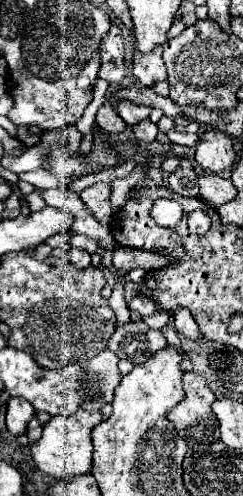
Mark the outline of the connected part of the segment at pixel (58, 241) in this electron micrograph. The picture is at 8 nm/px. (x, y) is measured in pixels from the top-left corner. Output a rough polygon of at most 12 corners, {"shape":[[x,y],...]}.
{"shape":[[60,232],[46,243],[52,248],[70,249],[70,237],[74,233]]}

